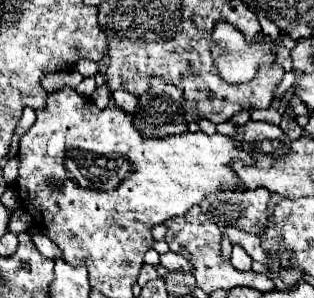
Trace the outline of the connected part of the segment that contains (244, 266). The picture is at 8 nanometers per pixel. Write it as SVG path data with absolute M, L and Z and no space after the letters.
M232 246L232 256L230 256L230 262L234 264L236 270L250 270L252 266L252 258L244 252L242 246Z

